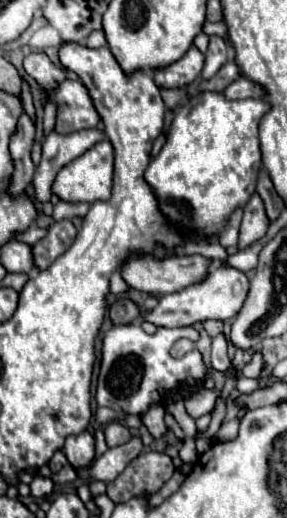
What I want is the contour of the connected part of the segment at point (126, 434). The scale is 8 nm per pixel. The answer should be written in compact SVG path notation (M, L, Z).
M112 422L112 424L108 424L108 428L104 430L104 434L106 434L106 444L108 444L108 448L126 444L126 442L132 438L130 430L128 430L124 424L120 424L120 422Z

